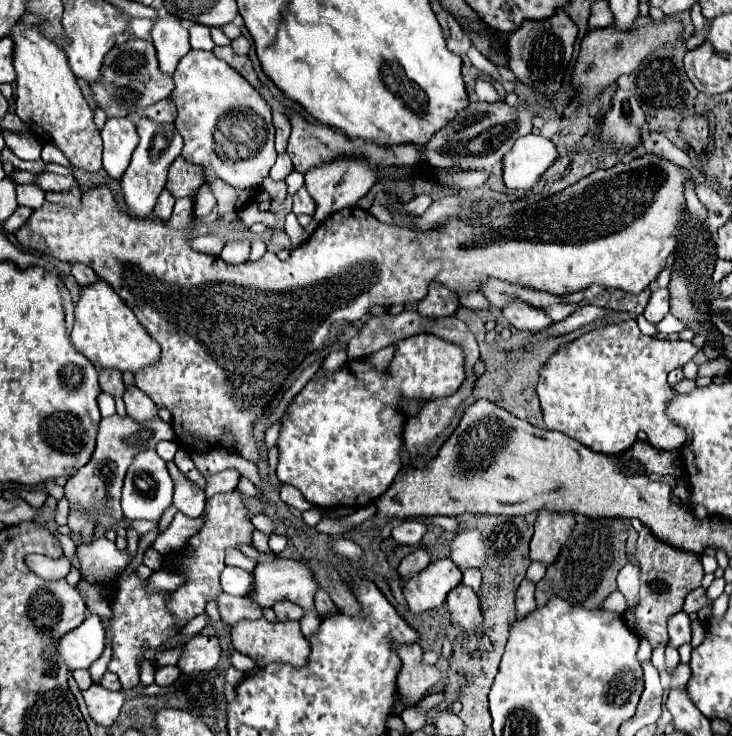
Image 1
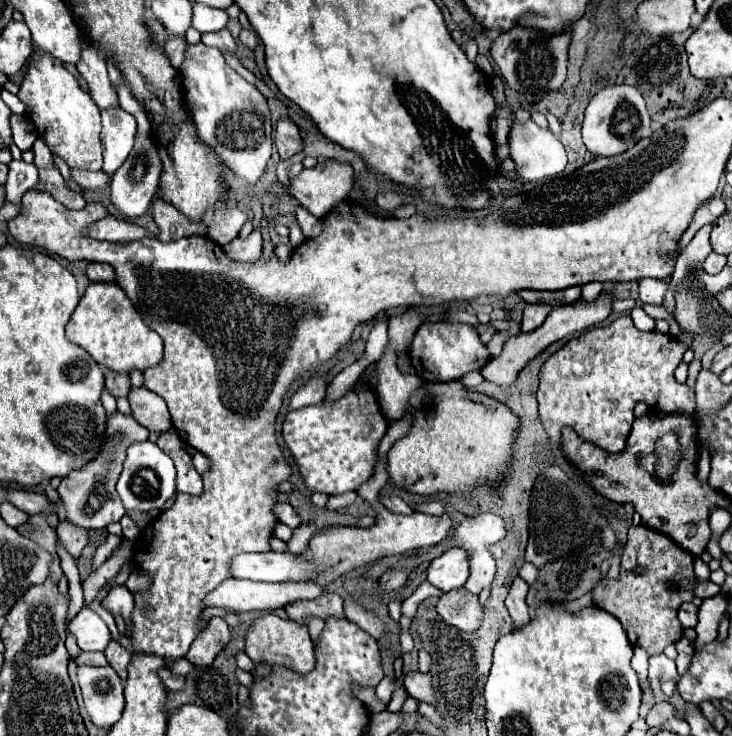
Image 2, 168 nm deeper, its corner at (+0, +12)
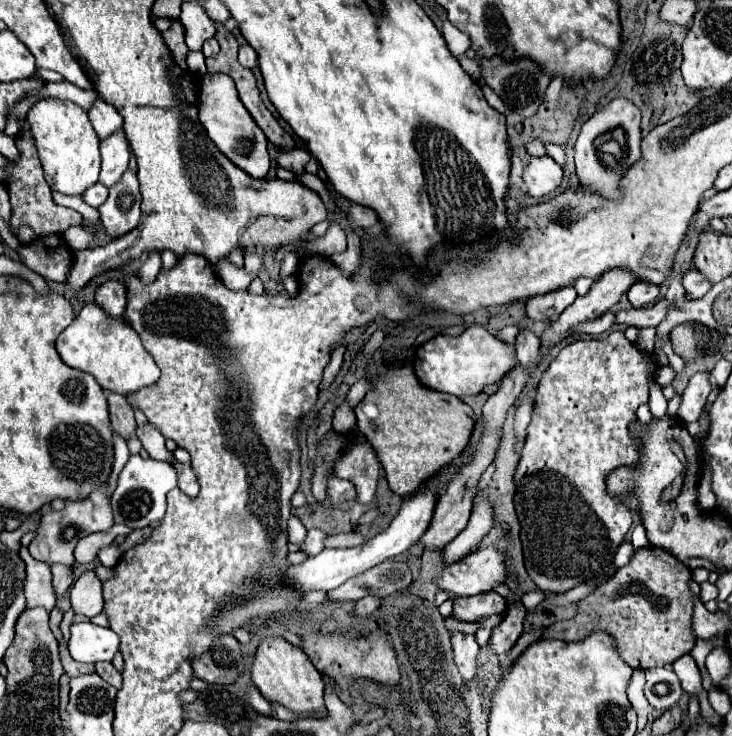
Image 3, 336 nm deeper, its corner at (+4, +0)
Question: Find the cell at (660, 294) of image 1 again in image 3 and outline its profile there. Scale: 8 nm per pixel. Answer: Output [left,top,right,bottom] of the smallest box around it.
[628,282,658,308]

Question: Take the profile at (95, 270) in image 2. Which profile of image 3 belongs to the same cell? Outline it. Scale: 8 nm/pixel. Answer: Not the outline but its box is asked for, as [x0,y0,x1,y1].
[94,280,126,318]

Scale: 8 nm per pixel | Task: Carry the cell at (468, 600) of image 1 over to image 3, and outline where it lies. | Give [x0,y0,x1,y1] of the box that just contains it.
[450,632,480,680]

